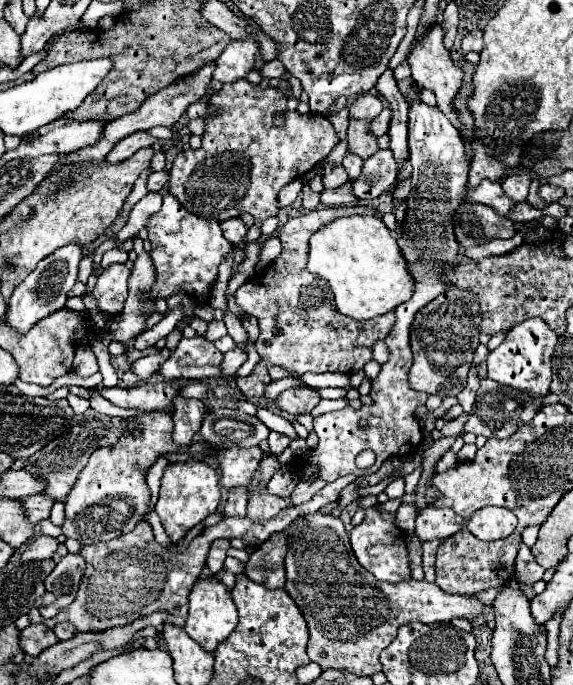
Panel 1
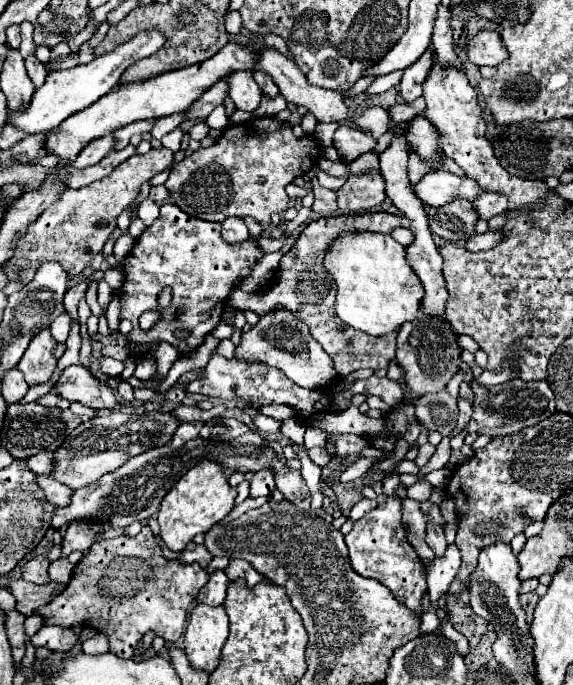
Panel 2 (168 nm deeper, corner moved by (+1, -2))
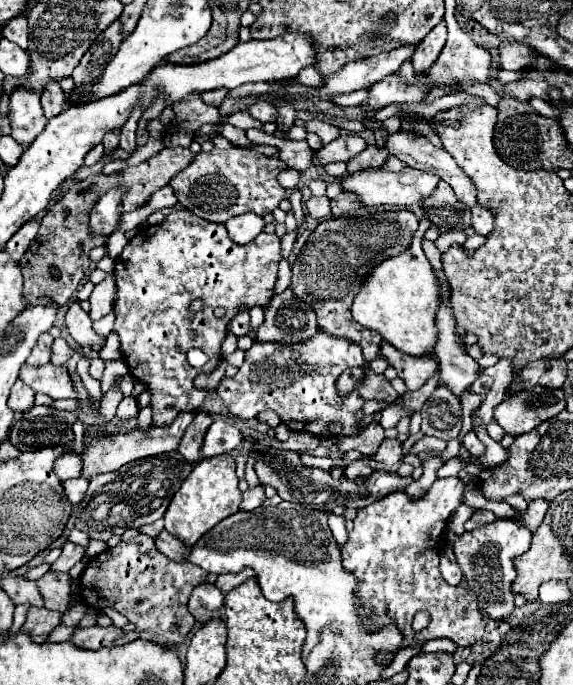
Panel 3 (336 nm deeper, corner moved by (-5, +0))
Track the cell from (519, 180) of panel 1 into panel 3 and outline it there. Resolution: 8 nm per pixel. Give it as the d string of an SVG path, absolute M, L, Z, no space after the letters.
M475 204L473 208L471 208L471 214L473 214L473 228L475 228L475 232L479 232L479 234L489 234L491 232L491 228L493 228L493 224L495 224L495 214L493 212L489 212L485 206L481 206L481 204Z

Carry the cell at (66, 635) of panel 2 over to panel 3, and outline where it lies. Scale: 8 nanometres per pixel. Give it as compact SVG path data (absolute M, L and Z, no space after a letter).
M93 626L93 628L75 628L75 632L71 636L71 644L79 646L79 648L97 650L103 646L121 646L135 638L137 638L135 632L123 634L121 628L115 628L115 626L109 626L109 628Z

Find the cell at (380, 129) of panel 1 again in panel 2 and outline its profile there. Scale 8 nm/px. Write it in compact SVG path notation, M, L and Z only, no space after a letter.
M339 126L333 136L333 148L339 152L345 164L359 158L359 154L369 152L375 146L375 138L369 132L361 132L351 126Z

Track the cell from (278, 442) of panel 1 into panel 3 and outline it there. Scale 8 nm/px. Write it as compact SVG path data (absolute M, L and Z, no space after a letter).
M255 486L249 488L247 492L243 492L243 502L241 502L241 510L255 510L263 504L265 500L265 488L263 486Z

